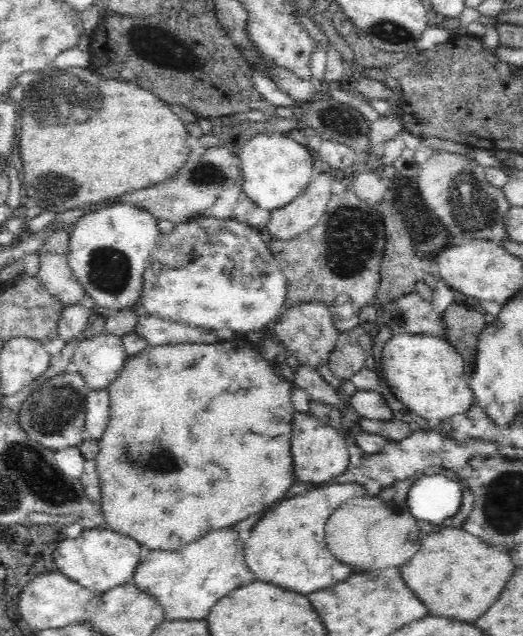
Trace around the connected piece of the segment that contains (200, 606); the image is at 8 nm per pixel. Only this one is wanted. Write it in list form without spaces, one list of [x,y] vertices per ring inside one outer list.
[[[233,529],[211,531],[175,551],[151,550],[138,563],[132,582],[161,605],[165,620],[206,619],[221,597],[255,581],[255,575],[243,561],[243,547],[239,533]]]

